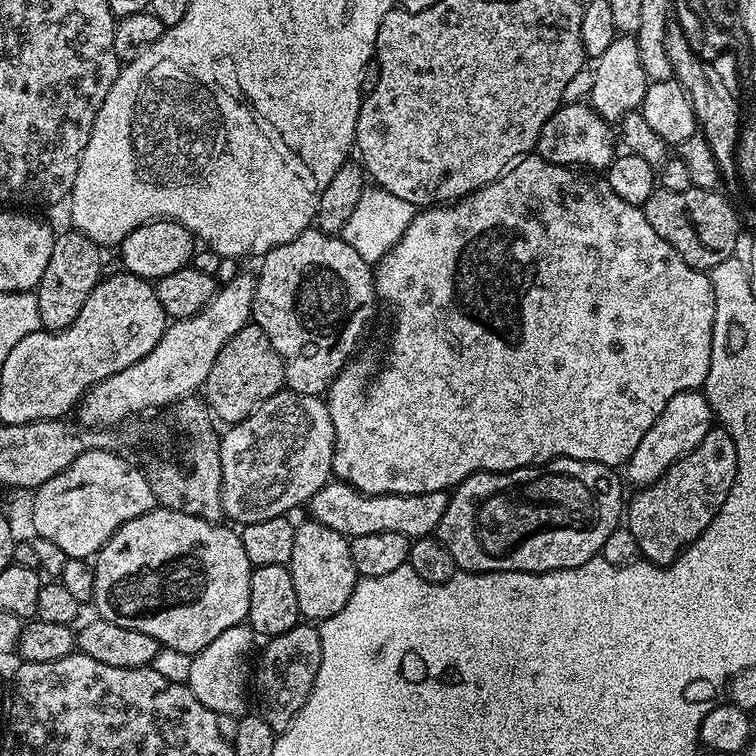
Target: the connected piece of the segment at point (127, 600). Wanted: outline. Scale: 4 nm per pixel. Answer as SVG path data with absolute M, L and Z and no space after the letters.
M159 506L138 518L130 518L94 557L94 590L90 604L96 607L95 615L114 622L114 626L150 634L161 648L178 650L191 657L206 650L206 646L210 646L218 634L230 630L230 626L245 623L250 610L250 578L254 565L246 558L239 531L222 525Z

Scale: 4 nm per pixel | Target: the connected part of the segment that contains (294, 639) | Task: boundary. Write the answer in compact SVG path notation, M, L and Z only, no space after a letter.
M301 622L286 630L286 634L271 637L265 644L268 645L261 652L259 649L254 664L254 692L260 695L264 721L272 727L273 732L279 734L288 729L298 710L302 710L306 698L310 698L320 665L320 629L311 623Z

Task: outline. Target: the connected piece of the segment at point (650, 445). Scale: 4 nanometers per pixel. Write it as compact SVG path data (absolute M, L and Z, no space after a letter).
M703 391L674 394L674 398L666 402L666 410L662 410L662 414L658 414L658 418L650 426L650 430L642 434L642 442L638 442L634 454L627 464L623 465L623 479L629 485L636 484L635 486L653 484L655 480L662 478L662 474L666 474L666 470L670 470L670 466L674 466L674 462L695 450L698 442L702 442L702 438L706 438L706 434L713 427L712 407Z

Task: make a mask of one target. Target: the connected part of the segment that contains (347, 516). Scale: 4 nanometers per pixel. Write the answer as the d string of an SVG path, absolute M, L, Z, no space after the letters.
M329 482L308 501L311 519L351 538L362 534L402 534L409 538L432 536L448 505L448 492L368 496L343 482Z

